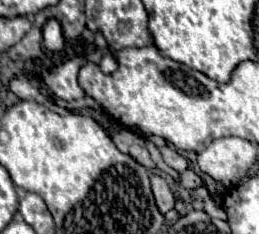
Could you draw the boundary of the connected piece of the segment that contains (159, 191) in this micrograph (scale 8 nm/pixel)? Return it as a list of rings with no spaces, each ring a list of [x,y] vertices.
[[[153,175],[153,177],[151,177],[151,189],[153,189],[155,203],[157,203],[159,211],[161,211],[161,213],[171,211],[173,205],[175,205],[175,197],[173,197],[173,193],[169,191],[167,183],[165,183],[159,175]]]

